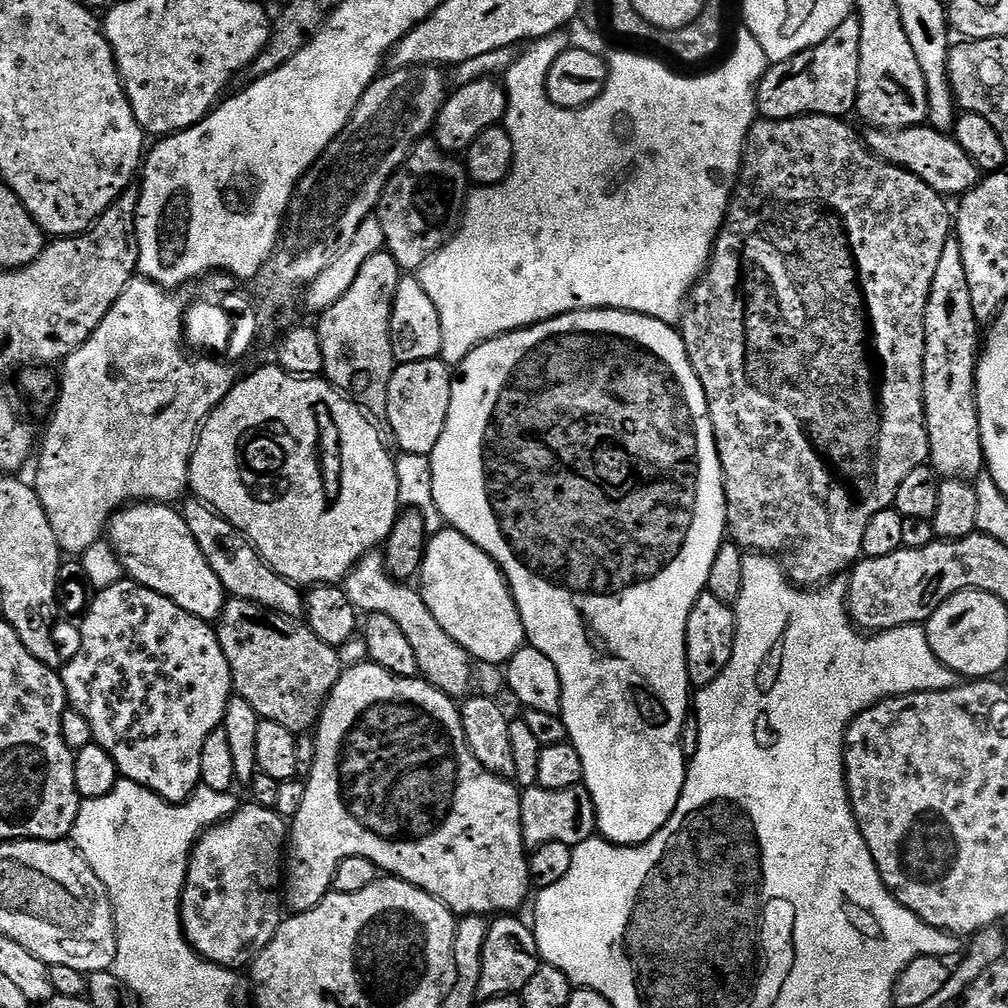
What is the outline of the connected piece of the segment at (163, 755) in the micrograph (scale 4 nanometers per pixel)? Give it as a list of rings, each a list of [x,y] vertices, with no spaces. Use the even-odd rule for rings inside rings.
[[[121,578],[117,584],[109,588],[99,589],[93,595],[92,604],[84,613],[79,624],[80,649],[73,654],[72,660],[70,656],[60,672],[71,711],[82,714],[82,718],[86,718],[86,722],[90,722],[94,743],[102,746],[102,750],[106,750],[110,754],[110,758],[114,758],[114,766],[120,771],[123,779],[140,784],[143,788],[149,788],[154,795],[162,797],[170,804],[183,804],[200,784],[202,745],[206,742],[206,738],[210,738],[210,734],[214,734],[216,728],[223,725],[228,699],[234,695],[230,666],[226,662],[226,654],[216,637],[215,627],[209,621],[182,610],[182,606],[174,606],[174,602],[170,602],[170,598],[127,578]]]

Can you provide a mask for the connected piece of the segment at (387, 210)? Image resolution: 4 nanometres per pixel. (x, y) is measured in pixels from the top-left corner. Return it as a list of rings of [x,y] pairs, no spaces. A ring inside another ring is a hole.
[[[425,138],[413,146],[404,165],[386,182],[374,213],[385,235],[384,247],[405,273],[419,273],[427,260],[434,258],[464,218],[464,202],[468,199],[470,181],[463,163],[445,152],[435,138]]]

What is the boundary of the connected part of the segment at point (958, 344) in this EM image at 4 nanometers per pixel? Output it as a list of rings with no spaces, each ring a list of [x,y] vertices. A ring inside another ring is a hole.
[[[949,238],[946,242],[934,270],[934,282],[930,286],[930,298],[926,302],[924,333],[926,354],[922,362],[922,394],[924,421],[930,438],[928,464],[941,480],[975,482],[986,472],[976,405],[976,361],[982,348],[982,328],[976,323],[974,306],[970,306],[970,286],[966,283],[966,266],[962,266],[962,246],[954,238]]]

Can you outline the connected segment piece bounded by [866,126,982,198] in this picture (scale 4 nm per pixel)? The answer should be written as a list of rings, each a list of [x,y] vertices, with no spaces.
[[[921,126],[919,128],[872,128],[866,136],[868,148],[875,156],[886,162],[905,168],[910,174],[922,178],[945,198],[959,198],[979,184],[982,173],[975,162],[958,146],[958,142],[947,131]]]

